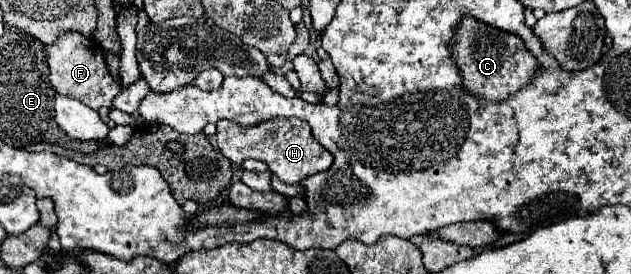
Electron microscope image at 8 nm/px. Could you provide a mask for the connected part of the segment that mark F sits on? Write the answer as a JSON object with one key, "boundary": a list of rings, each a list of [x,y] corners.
{"boundary":[[[73,31],[61,33],[55,43],[45,45],[45,55],[49,65],[49,81],[59,95],[75,97],[97,111],[99,107],[111,107],[115,95],[121,91],[121,85],[113,79],[107,69],[103,47],[99,47],[99,43],[89,37],[83,37]]]}

